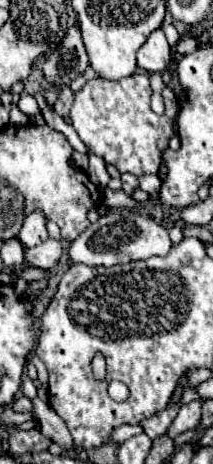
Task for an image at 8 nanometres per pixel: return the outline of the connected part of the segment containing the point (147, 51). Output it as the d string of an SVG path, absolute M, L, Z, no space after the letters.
M155 30L137 52L137 66L147 72L163 72L171 60L171 48L163 30Z

